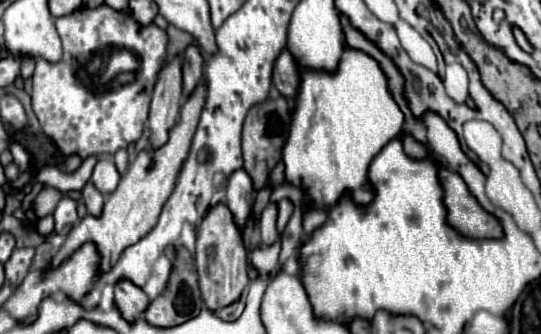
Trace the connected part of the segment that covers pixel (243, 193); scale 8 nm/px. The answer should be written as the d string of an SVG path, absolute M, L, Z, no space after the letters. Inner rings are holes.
M243 168L235 170L227 182L227 206L235 214L235 222L239 222L239 228L245 226L245 220L251 214L255 196L257 192L253 190L249 174Z

